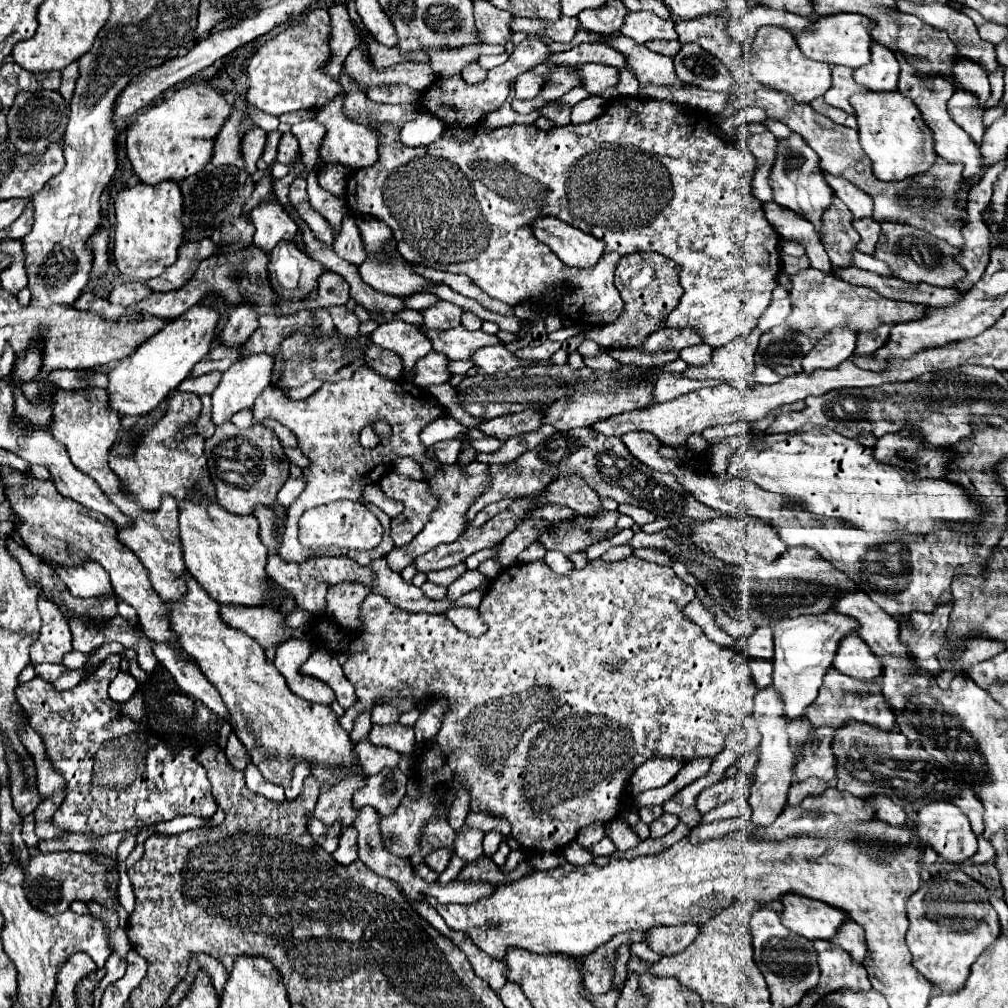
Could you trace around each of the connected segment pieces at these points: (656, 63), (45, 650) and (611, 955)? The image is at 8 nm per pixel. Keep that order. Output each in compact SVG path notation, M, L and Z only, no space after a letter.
M623 33L613 35L599 35L601 41L607 41L609 47L617 49L627 59L627 69L637 77L641 87L653 85L665 85L665 87L683 87L685 83L677 77L673 67L673 57L659 55L649 51L645 45L633 43Z
M45 595L39 597L37 609L41 613L41 631L31 645L31 663L59 663L65 653L71 651L71 631L67 619L59 613L57 605L45 599Z
M645 931L621 933L599 947L593 955L587 955L581 959L583 983L592 994L603 994L611 989L615 973L614 962L617 947L627 942L644 941L645 938Z

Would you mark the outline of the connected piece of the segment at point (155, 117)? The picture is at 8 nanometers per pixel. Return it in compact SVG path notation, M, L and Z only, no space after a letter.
M189 85L173 93L173 97L141 113L127 131L127 159L135 175L145 185L157 185L165 179L183 181L199 173L213 155L213 143L229 117L229 103L217 89L205 85Z

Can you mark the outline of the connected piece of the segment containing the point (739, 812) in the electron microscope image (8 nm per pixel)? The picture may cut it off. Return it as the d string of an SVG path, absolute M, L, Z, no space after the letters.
M733 799L727 801L725 805L719 805L717 809L711 809L709 813L703 815L701 823L713 823L713 821L723 821L723 819L735 819L735 817L751 817L749 801L747 799Z

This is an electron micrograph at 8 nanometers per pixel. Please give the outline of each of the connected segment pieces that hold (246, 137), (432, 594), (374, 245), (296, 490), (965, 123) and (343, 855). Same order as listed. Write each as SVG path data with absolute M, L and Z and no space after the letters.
M253 127L245 131L241 137L241 155L245 161L245 171L251 175L255 173L255 163L263 153L265 141L267 141L267 133L261 127Z
M431 581L423 583L423 587L421 587L421 589L425 591L425 595L427 595L429 599L443 599L443 597L447 595L447 587L435 585L435 583L431 583Z
M357 217L357 225L359 225L361 237L365 241L365 249L369 251L369 255L383 253L385 245L389 243L389 239L393 235L391 229L375 217Z
M303 477L287 479L287 481L285 481L285 485L281 487L279 495L277 495L277 503L279 503L281 507L289 507L289 505L295 501L295 497L301 493L301 489L303 489L303 487L305 487Z
M957 89L949 99L947 109L953 121L961 125L977 145L981 145L985 125L983 125L983 107L979 105L977 97L973 97L973 93L969 93L967 89Z
M345 829L341 839L339 839L339 847L337 851L333 853L333 859L339 863L339 865L351 865L353 861L357 861L357 829Z

